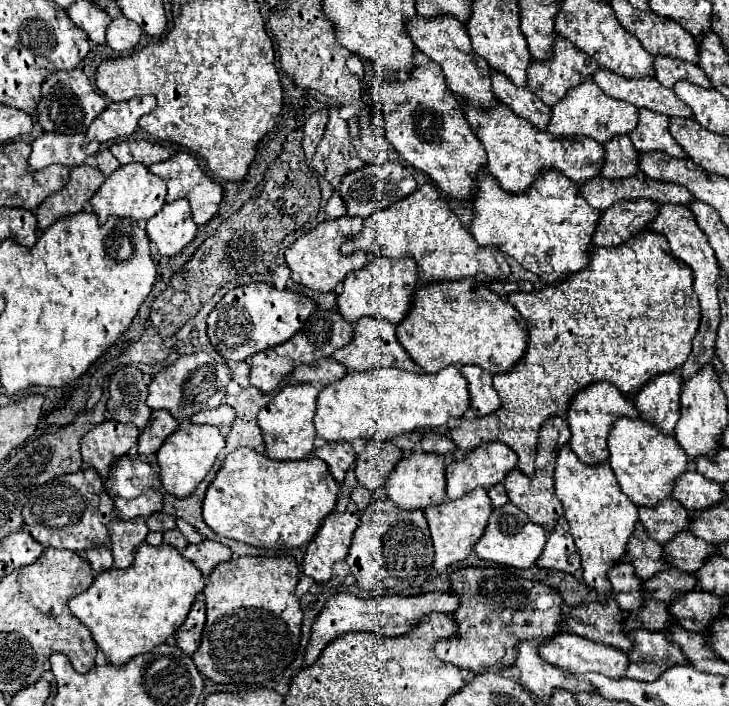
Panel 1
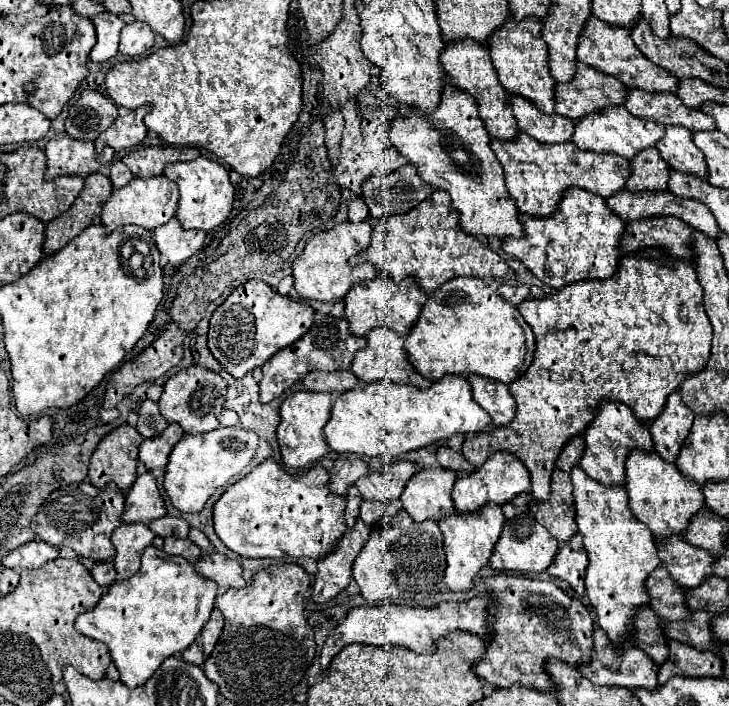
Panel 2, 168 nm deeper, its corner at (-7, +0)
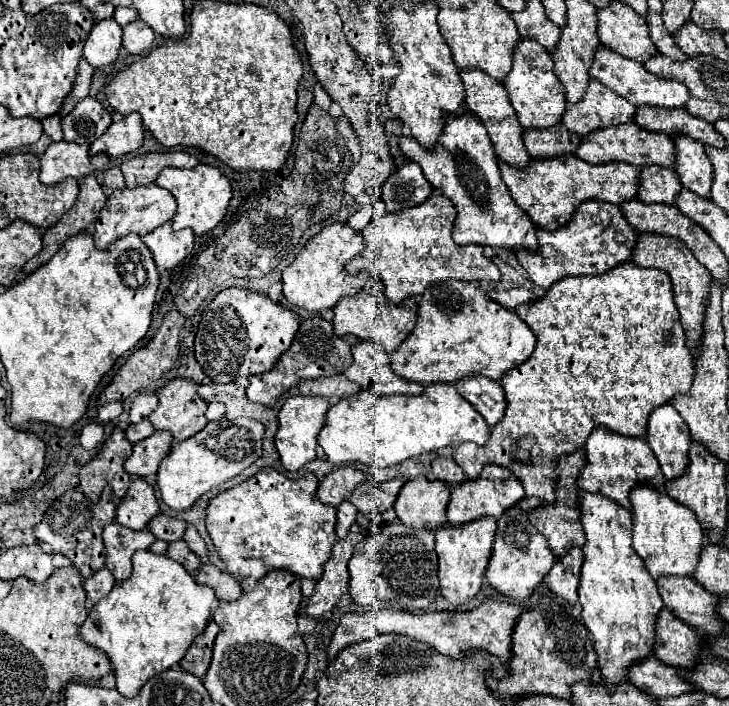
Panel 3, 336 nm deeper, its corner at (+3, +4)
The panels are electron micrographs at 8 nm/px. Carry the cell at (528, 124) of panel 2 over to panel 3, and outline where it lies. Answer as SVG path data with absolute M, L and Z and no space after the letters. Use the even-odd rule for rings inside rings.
M561 124L549 128L549 130L525 130L523 140L525 140L529 154L535 160L575 154L575 150L581 144L581 138Z

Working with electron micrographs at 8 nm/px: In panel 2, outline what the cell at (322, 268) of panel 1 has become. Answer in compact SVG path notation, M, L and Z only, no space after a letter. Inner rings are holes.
M341 222L331 230L315 234L307 244L305 250L293 262L293 278L295 290L301 298L307 300L341 300L349 292L351 286L375 276L375 266L365 262L361 266L349 266L349 258L371 244L371 224L369 222Z

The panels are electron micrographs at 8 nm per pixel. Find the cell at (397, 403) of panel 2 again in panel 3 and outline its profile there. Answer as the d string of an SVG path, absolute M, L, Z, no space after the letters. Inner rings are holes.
M431 384L425 388L421 396L379 396L371 390L361 390L353 398L343 398L327 412L325 428L319 432L319 444L327 454L327 460L335 466L347 464L347 462L363 462L375 468L389 468L395 464L401 464L407 458L415 458L427 452L433 452L437 448L455 446L457 442L473 442L477 446L483 446L489 440L489 426L483 422L483 418L457 394L455 386L451 384Z

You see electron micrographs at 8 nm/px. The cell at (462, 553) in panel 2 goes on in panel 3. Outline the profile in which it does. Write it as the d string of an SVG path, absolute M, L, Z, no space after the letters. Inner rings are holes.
M481 518L481 522L469 522L469 526L461 526L461 530L437 530L435 534L435 552L439 556L439 580L441 594L459 608L465 600L471 600L479 594L485 584L485 570L491 558L491 546L495 538L495 522L493 518Z

